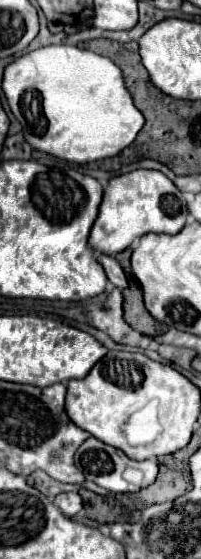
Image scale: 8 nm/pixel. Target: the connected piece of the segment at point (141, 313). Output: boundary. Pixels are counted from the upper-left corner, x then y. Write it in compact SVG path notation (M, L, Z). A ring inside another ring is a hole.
M131 283L125 291L123 291L123 315L125 315L125 321L141 331L143 335L149 335L153 337L157 331L155 331L155 319L147 313L145 305L143 305L143 293L141 293L141 287L137 283Z

